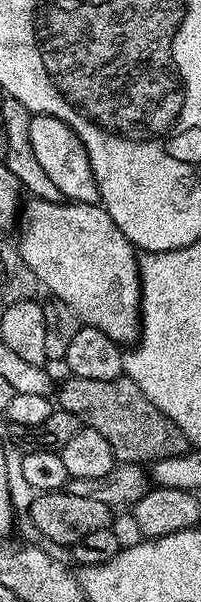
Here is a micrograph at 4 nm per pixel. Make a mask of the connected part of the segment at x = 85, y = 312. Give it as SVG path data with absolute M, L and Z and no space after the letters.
M32 198L31 204L21 211L19 239L17 246L21 257L25 257L25 265L33 269L44 288L51 290L56 299L65 301L73 313L77 313L80 324L101 329L105 337L114 343L131 345L138 340L141 330L141 281L139 280L139 255L137 248L113 225L113 217L99 203L73 203L70 201L45 201Z

